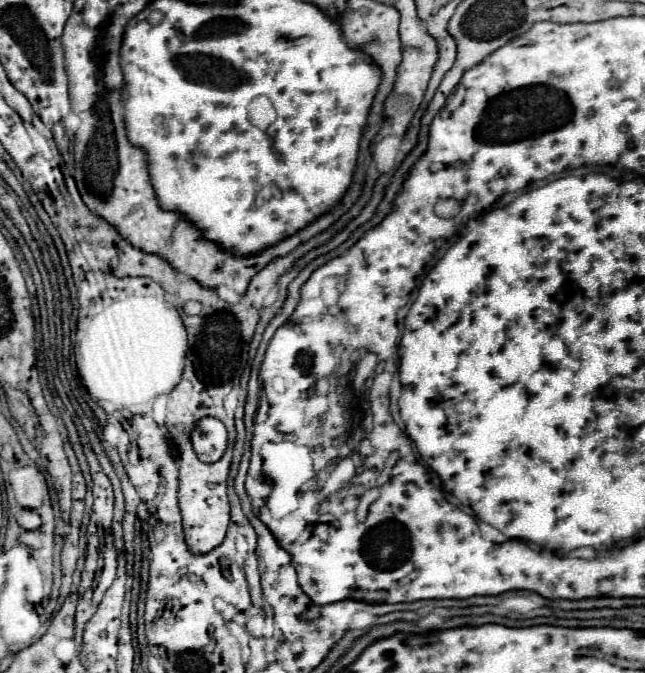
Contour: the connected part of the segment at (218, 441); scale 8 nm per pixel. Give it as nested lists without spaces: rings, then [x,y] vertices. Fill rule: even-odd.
[[[202,418],[192,430],[192,446],[202,462],[218,462],[226,450],[226,426],[218,418]]]

